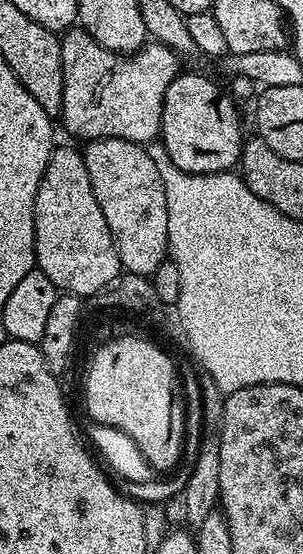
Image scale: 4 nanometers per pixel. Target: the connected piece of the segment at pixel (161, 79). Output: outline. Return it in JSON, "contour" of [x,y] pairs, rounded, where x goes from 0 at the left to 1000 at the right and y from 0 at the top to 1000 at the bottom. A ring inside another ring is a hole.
{"contour":[[[244,47],[198,67],[208,108],[208,184],[195,215],[267,256],[413,251],[488,262],[531,242],[551,155],[601,128],[601,110],[551,81],[482,76],[446,94],[389,97],[327,83],[277,51]]]}

